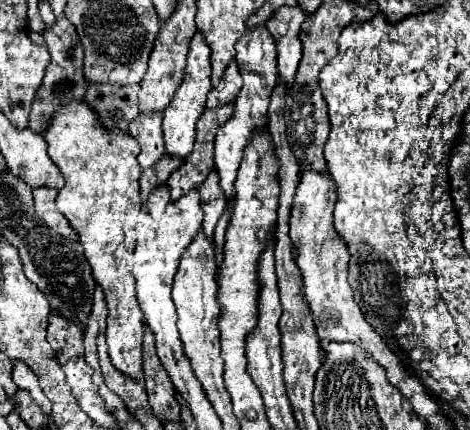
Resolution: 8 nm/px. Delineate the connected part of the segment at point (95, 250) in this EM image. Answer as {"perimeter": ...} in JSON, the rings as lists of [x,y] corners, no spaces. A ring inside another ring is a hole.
{"perimeter":[[[71,104],[65,108],[65,112],[57,112],[53,116],[53,124],[49,126],[49,132],[43,136],[49,144],[49,158],[55,162],[55,166],[61,170],[65,178],[63,190],[57,194],[57,210],[67,216],[71,228],[79,234],[79,242],[83,246],[85,258],[91,266],[93,278],[97,286],[105,294],[105,302],[109,308],[107,316],[107,348],[109,348],[109,358],[113,366],[129,376],[131,380],[141,382],[143,380],[143,354],[141,354],[141,344],[143,344],[143,312],[137,304],[135,298],[135,280],[133,280],[133,248],[135,248],[135,218],[137,212],[141,210],[141,200],[139,200],[139,176],[141,168],[137,168],[137,154],[139,154],[139,144],[133,140],[133,136],[125,132],[105,132],[97,124],[97,116],[85,108],[85,104]]]}

